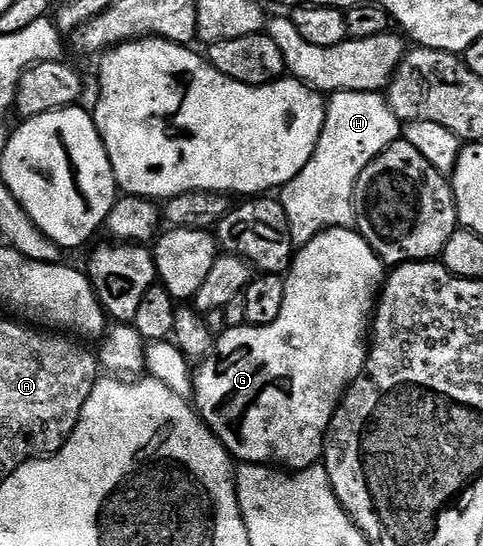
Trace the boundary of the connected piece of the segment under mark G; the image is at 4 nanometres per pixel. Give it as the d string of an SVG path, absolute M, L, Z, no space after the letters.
M357 229L325 230L320 236L313 238L309 244L301 247L295 253L294 261L285 275L284 308L280 317L273 324L267 326L230 326L216 338L214 354L197 367L194 374L194 393L192 402L201 419L210 427L210 431L217 436L222 445L230 451L231 455L242 464L273 464L278 468L285 468L290 472L307 470L323 457L324 439L326 430L330 426L332 416L342 404L342 397L346 395L350 384L355 382L366 367L368 353L368 331L372 326L372 315L376 309L376 296L381 295L383 285L388 273L387 267L381 258L374 253L374 249L362 239Z

